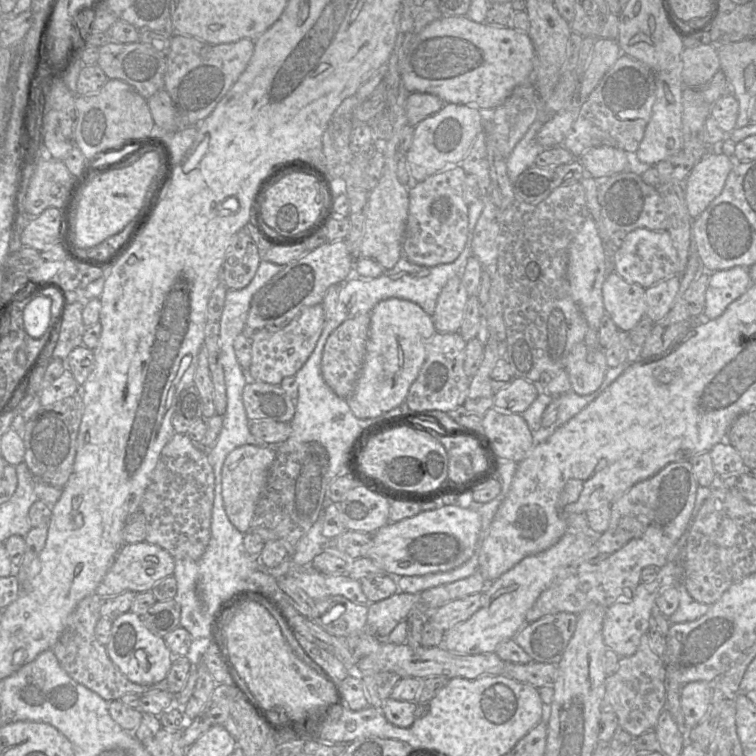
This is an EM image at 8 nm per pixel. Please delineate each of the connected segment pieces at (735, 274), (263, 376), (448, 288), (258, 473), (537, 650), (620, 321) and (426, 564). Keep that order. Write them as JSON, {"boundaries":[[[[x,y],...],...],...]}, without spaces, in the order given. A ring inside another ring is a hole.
{"boundaries":[[[[743,266],[710,273],[703,314],[710,320],[720,317],[751,284],[749,269]]],[[[322,304],[309,307],[296,319],[277,331],[262,329],[251,336],[251,364],[248,377],[253,381],[280,385],[285,377],[295,376],[312,354],[326,323]]],[[[459,275],[449,279],[440,292],[434,313],[431,315],[436,332],[458,332],[469,299],[466,288]]],[[[245,444],[231,451],[222,466],[222,498],[230,522],[243,534],[250,530],[256,504],[266,486],[275,448]]],[[[559,612],[525,624],[513,638],[535,662],[557,665],[571,640],[578,615]]],[[[615,271],[607,274],[602,296],[606,314],[619,330],[628,332],[646,317],[645,289],[626,281]]],[[[474,504],[470,508],[444,505],[398,522],[389,521],[372,534],[371,547],[364,557],[371,558],[387,573],[422,576],[446,572],[467,562],[481,541],[481,518]]]]}

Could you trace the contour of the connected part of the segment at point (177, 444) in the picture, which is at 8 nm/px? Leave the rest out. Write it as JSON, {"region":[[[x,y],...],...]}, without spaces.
{"region":[[[174,433],[163,447],[151,481],[144,493],[139,509],[146,518],[145,542],[167,550],[174,560],[199,559],[210,540],[210,526],[214,501],[215,478],[207,454],[193,445],[186,434]]]}

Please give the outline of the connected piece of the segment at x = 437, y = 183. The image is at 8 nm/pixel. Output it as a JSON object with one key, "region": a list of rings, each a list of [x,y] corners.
{"region":[[[458,165],[444,168],[408,187],[409,210],[403,240],[403,255],[413,264],[425,267],[455,261],[468,237],[468,205],[462,197],[466,172]]]}

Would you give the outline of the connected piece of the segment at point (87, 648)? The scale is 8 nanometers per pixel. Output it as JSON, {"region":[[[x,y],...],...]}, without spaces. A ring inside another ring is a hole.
{"region":[[[96,593],[88,595],[77,604],[70,614],[65,629],[51,648],[60,666],[73,680],[86,686],[108,702],[119,700],[128,693],[142,696],[154,690],[168,691],[165,679],[152,685],[137,684],[128,680],[112,662],[105,645],[96,639],[94,632],[95,626],[101,618],[101,599],[102,597]]]}

